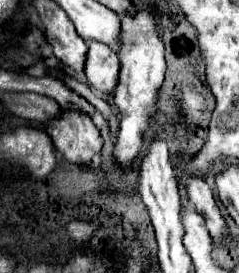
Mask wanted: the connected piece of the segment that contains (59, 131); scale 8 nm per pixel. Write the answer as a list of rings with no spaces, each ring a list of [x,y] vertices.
[[[63,110],[59,118],[51,120],[47,126],[55,148],[61,152],[63,160],[91,166],[93,158],[101,154],[103,138],[87,114]]]

